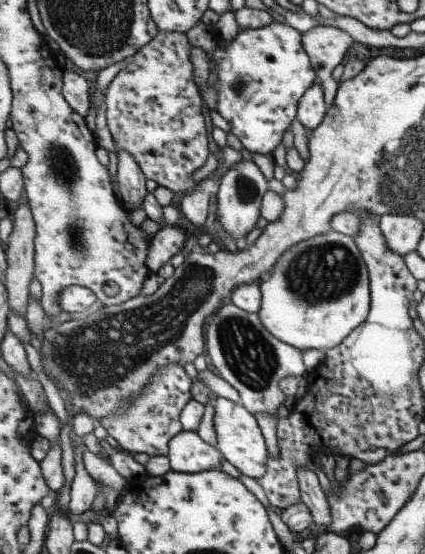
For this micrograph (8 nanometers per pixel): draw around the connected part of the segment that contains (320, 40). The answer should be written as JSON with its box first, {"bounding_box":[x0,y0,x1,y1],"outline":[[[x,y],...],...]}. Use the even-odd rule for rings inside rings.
{"bounding_box":[303,25,353,106],"outline":[[[317,25],[303,33],[303,46],[310,55],[311,65],[317,71],[317,79],[322,81],[327,106],[333,106],[340,87],[331,72],[341,65],[353,41],[349,32],[337,26]]]}

